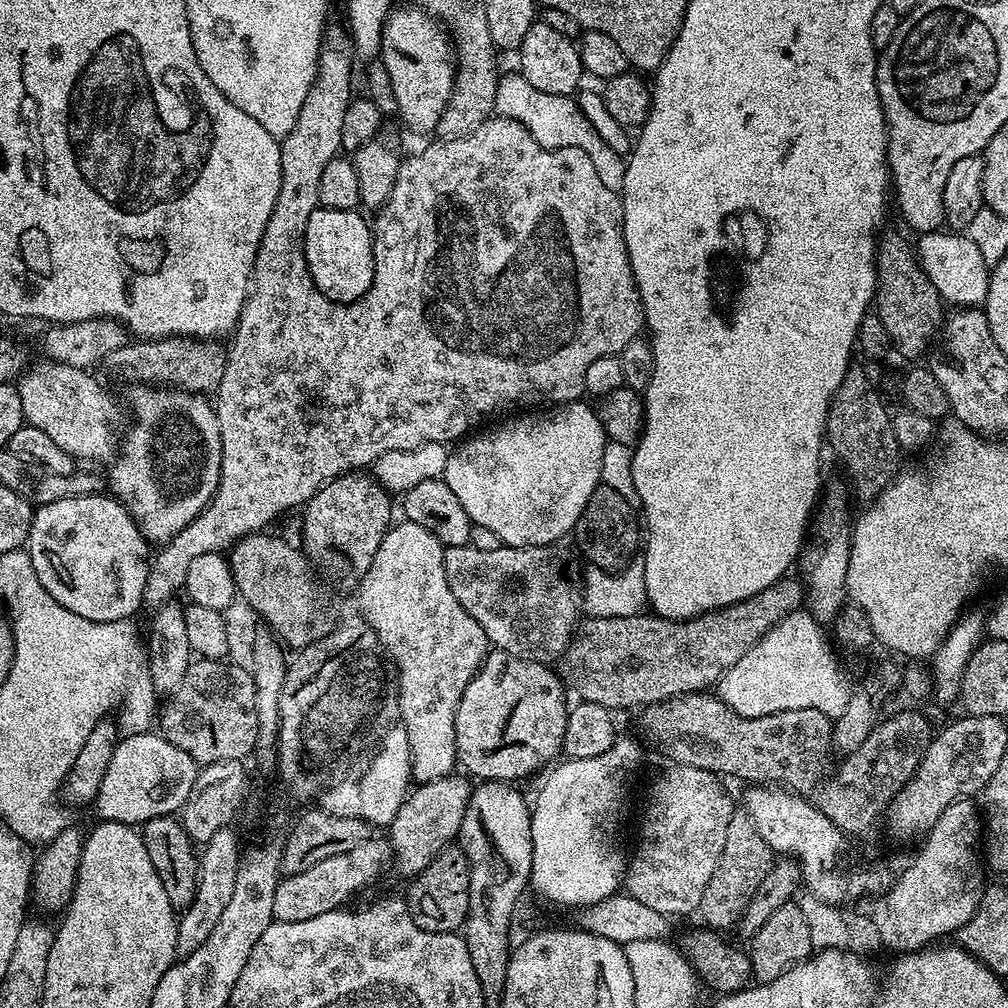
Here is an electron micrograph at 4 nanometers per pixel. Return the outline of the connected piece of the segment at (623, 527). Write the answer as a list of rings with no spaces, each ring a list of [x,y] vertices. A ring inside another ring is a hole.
[[[601,486],[594,490],[594,494],[590,494],[590,502],[586,502],[586,510],[582,510],[576,523],[574,537],[577,546],[584,551],[583,559],[588,559],[591,567],[616,574],[632,563],[642,544],[642,528],[636,525],[632,517],[632,507],[633,501],[612,488]]]

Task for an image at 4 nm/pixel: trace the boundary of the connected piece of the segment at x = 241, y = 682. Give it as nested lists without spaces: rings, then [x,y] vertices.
[[[193,659],[189,664],[182,682],[178,682],[175,692],[163,701],[158,712],[158,732],[165,736],[171,747],[182,750],[194,758],[197,766],[205,766],[223,759],[243,761],[254,752],[258,738],[258,710],[254,706],[256,687],[251,671],[247,667],[239,668],[236,664],[228,664],[227,659],[206,660]]]

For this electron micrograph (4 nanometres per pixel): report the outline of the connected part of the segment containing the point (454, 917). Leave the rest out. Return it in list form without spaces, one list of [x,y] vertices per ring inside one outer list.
[[[449,846],[411,881],[406,893],[408,909],[418,926],[427,932],[455,932],[463,929],[470,910],[470,866],[459,847]]]

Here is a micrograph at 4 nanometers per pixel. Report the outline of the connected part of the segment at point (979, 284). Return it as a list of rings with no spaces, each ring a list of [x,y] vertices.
[[[937,230],[925,232],[917,240],[920,241],[915,241],[914,247],[920,268],[926,274],[926,278],[934,282],[934,290],[938,290],[941,300],[962,308],[983,305],[988,293],[990,266],[986,258],[982,258],[982,250],[974,246],[967,234],[956,230]]]

